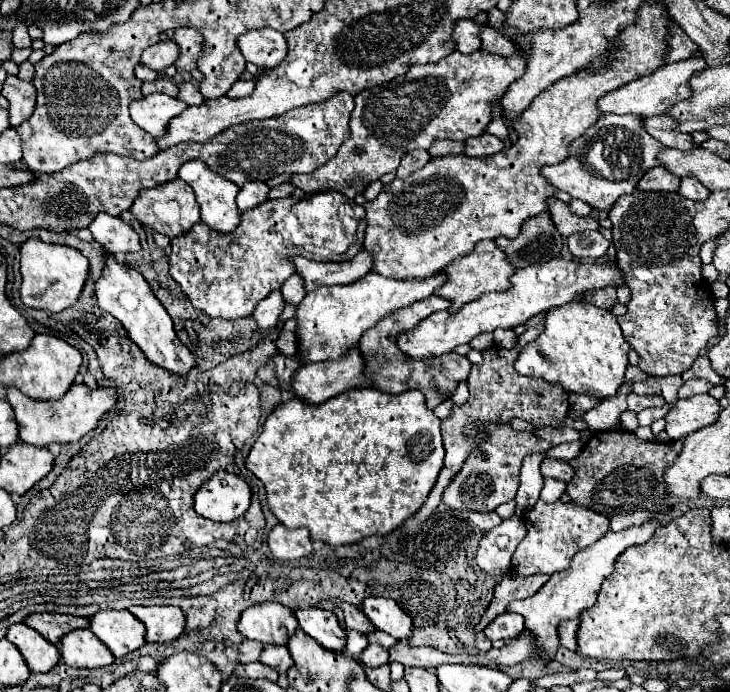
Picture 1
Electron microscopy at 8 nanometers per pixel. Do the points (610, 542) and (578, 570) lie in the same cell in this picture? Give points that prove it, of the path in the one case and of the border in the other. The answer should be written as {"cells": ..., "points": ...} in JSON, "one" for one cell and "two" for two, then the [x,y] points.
{"cells":"one","points":[[594,563]]}

